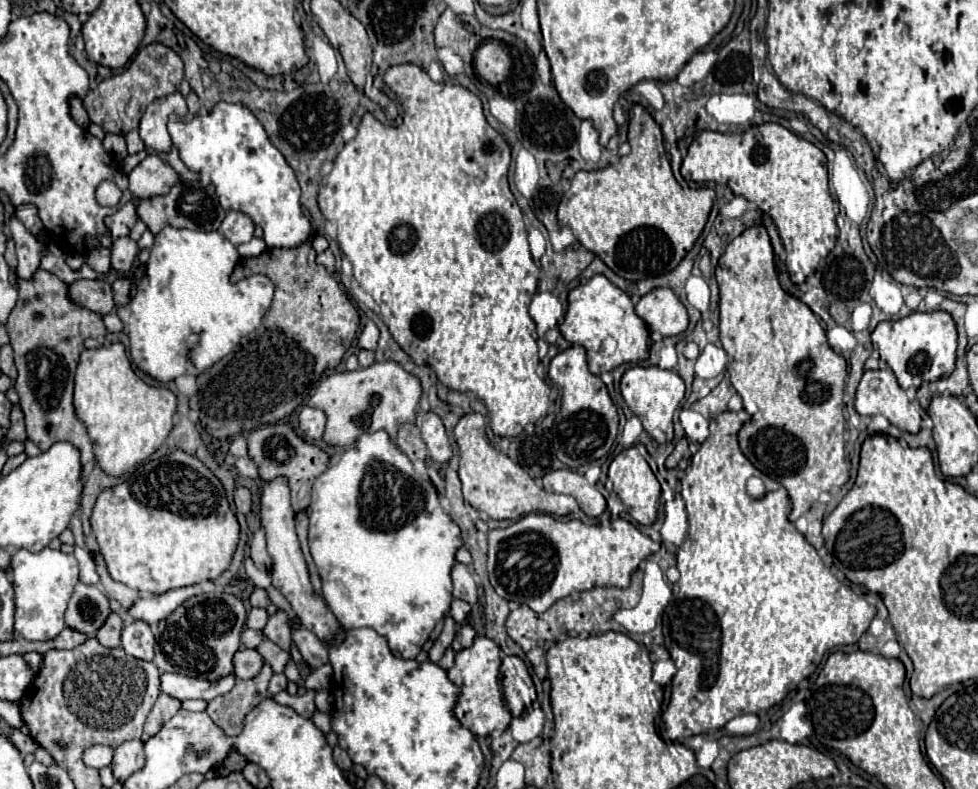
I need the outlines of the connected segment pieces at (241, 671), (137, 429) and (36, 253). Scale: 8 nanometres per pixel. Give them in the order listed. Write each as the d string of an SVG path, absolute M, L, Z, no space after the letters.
M243 647L243 649L235 651L235 655L233 655L233 667L235 667L235 677L237 679L255 677L259 673L261 665L263 665L263 659L257 653L257 649Z
M119 341L109 347L85 349L81 353L75 373L75 411L87 425L95 447L95 461L105 473L119 477L153 455L173 427L175 409L177 397L173 391L147 385L139 379Z
M13 217L9 221L9 231L11 231L11 237L17 247L17 259L19 259L17 273L21 279L29 279L33 275L33 271L37 271L37 267L39 267L45 243L41 237L27 231L25 225L17 217Z

